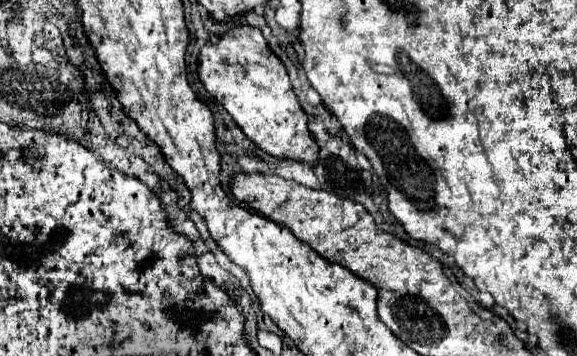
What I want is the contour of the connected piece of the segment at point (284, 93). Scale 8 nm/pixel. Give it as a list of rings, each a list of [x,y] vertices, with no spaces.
[[[257,28],[231,30],[217,44],[205,46],[199,56],[199,78],[257,148],[279,160],[317,164],[319,144],[309,132],[309,116],[291,88],[287,68]]]

